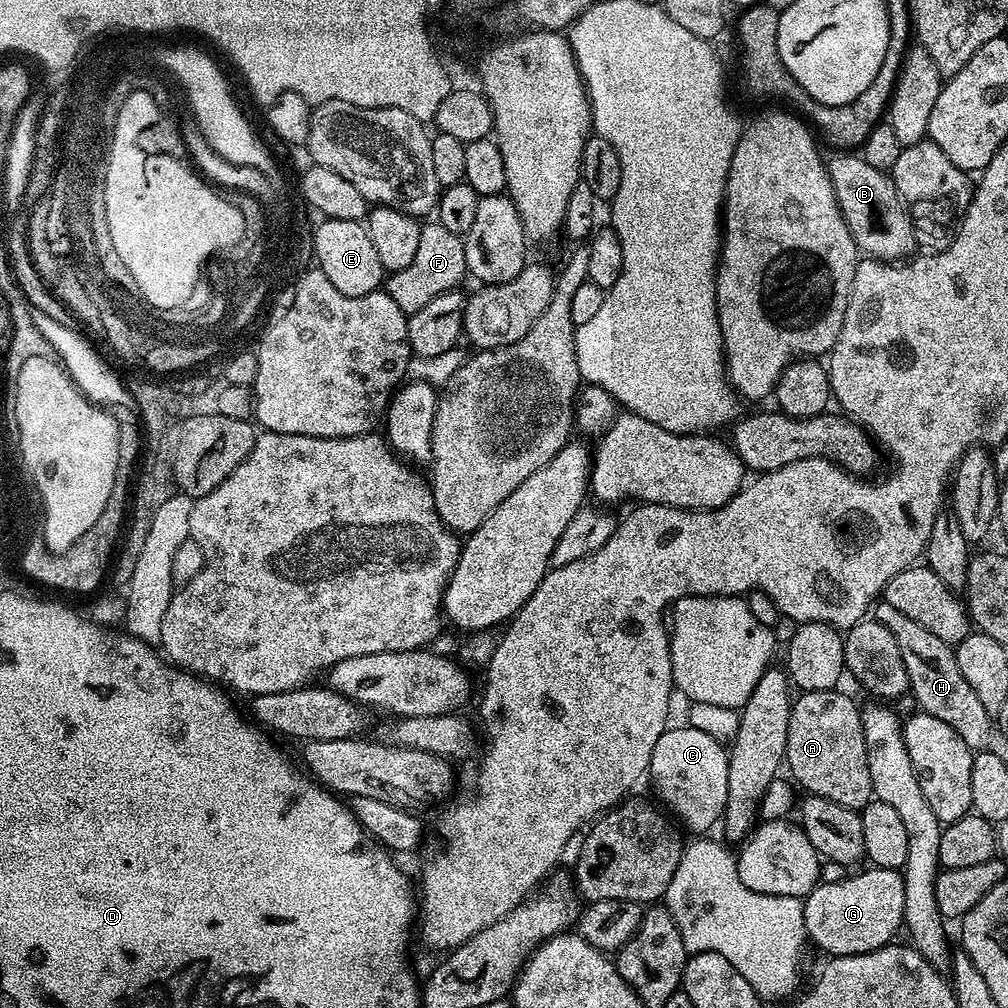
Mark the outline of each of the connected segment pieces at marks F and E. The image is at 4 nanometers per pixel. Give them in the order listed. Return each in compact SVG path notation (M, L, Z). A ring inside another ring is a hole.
M438 222L425 223L420 229L418 238L418 251L414 254L410 266L403 270L391 273L386 280L386 291L394 302L405 314L411 314L422 310L426 302L438 298L438 294L459 289L460 279L465 279L468 267L466 266L466 254L464 253L464 241L458 234L450 234L446 226Z
M321 219L315 225L315 245L317 258L315 263L319 271L334 282L337 290L347 296L365 296L377 291L385 283L386 273L382 262L378 262L378 253L374 251L374 242L370 242L367 227L359 220Z

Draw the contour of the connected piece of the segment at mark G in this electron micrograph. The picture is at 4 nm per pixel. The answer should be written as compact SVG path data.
M865 867L865 872L845 880L817 883L803 897L807 939L813 940L829 957L866 954L884 947L896 931L904 928L906 886L899 868Z

